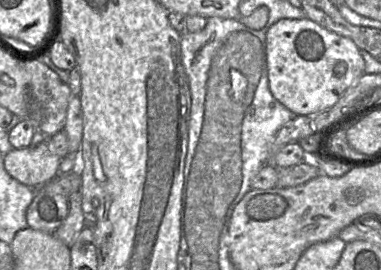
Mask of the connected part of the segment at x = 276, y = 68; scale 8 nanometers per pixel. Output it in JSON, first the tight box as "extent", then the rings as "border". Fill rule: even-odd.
{"extent":[266,17,363,116],"border":[[[307,17],[281,19],[266,33],[269,89],[274,98],[296,116],[331,108],[363,74],[360,49],[349,38],[322,28]]]}

